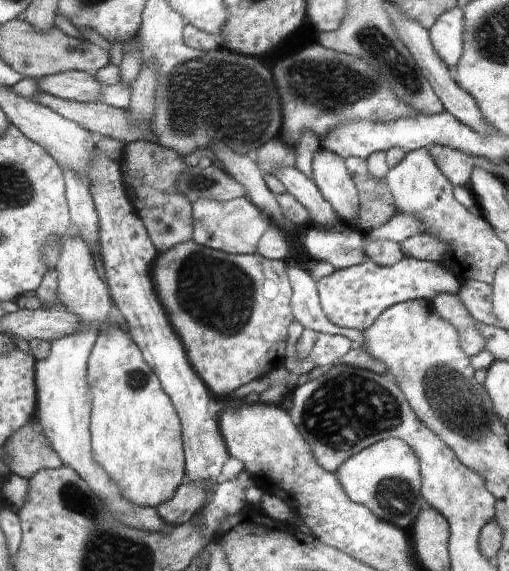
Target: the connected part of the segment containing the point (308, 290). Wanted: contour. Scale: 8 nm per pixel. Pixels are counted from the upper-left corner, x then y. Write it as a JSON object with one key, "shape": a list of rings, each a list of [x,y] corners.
{"shape":[[[290,260],[288,278],[294,292],[291,294],[290,308],[294,318],[304,328],[327,335],[343,335],[359,347],[366,344],[362,327],[336,325],[328,320],[319,303],[316,280],[308,272],[306,261]]]}

